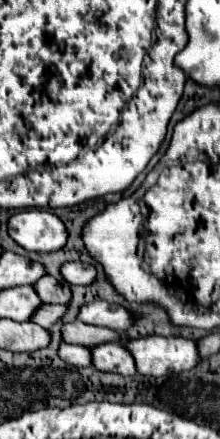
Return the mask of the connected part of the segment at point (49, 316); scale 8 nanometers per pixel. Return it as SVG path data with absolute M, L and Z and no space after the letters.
M40 305L40 309L36 309L36 313L32 315L32 323L48 329L50 325L54 325L66 311L66 305Z

